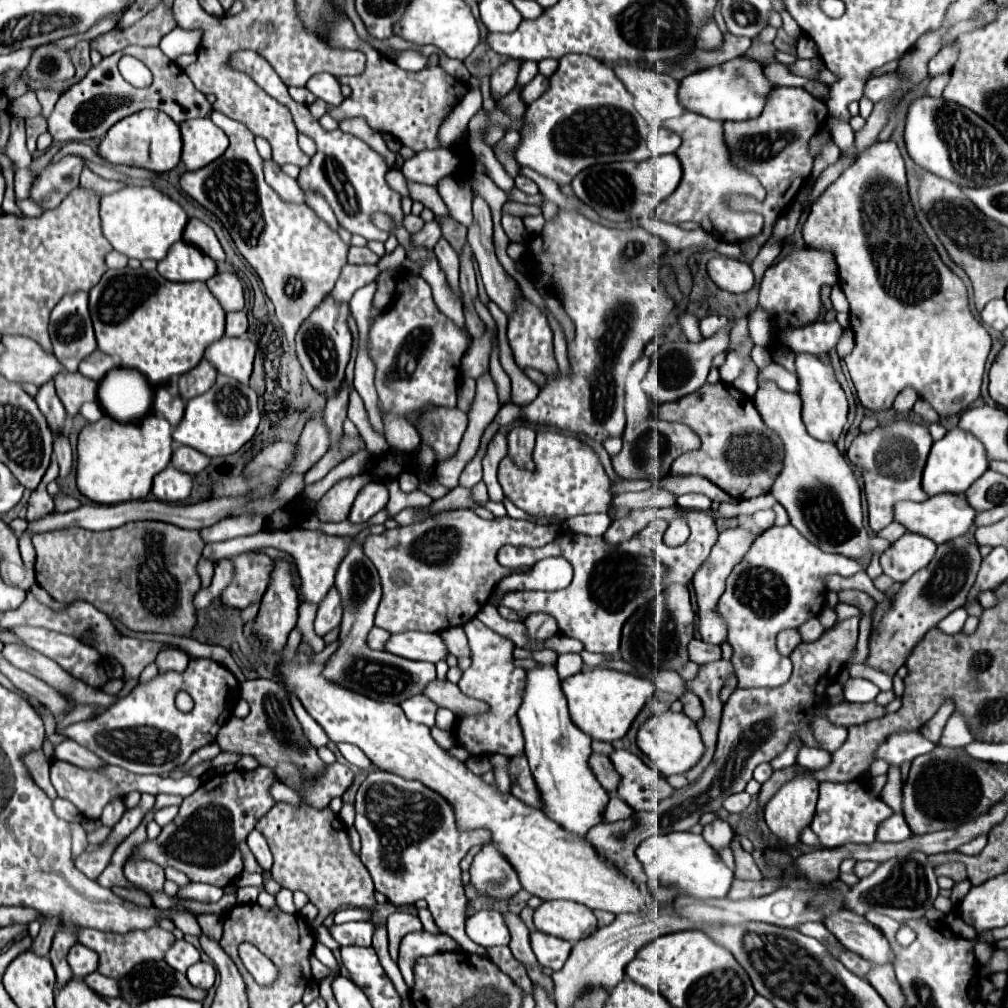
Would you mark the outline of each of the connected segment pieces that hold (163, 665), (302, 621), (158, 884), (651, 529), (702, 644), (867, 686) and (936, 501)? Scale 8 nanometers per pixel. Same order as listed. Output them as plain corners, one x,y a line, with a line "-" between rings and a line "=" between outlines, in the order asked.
172,647
172,649
164,649
158,657
156,657
156,665
160,671
184,671
188,665
190,657
186,653
182,653
180,649
=
302,603
298,607
298,625
296,625
296,629
302,633
302,641
308,643
312,647
312,651
316,651
316,653
324,649
324,641
314,631
317,609
317,604
=
128,861
124,865
124,877
138,889
146,893
162,891
164,887
164,869
152,865
150,861
=
702,511
686,513
690,525
690,537
680,547
668,547
664,543
664,531
668,523
664,519
656,519
648,523
636,537
608,545
602,537
588,537
574,531
560,531
554,541
544,547
502,547
498,553
498,561
504,567
532,567
538,557
546,555
562,555
574,567
574,579
566,589
560,591
514,591
502,599
502,605
516,611
520,621
524,621
530,613
546,613
552,615
558,623
558,633
582,641
586,651
592,653
618,653
620,645
620,629
626,619
646,601
650,601
650,591
654,591
652,579
660,579
660,583
672,585
690,585
696,569
706,561
712,545
718,539
718,531
714,519
=
698,637
688,645
688,653
690,653
690,659
694,663
698,663
698,665
706,665
706,663
712,663
712,661
722,659
720,645
706,643
706,641
698,639
=
848,679
844,683
844,697
848,701
858,701
858,703
864,703
864,701
874,701
876,695
880,693
880,689
868,681
868,679
=
940,493
934,497
928,497
926,501
914,503
914,501
898,501
894,505
894,521
904,525
908,533
920,533
928,539
932,539
936,545
950,541
952,537
964,535
972,523
974,523
976,511
968,505
966,497
954,495
954,493

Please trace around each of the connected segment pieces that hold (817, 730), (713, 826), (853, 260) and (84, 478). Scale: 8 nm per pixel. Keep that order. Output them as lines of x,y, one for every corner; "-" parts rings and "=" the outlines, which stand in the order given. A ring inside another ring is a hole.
818,717
814,723
812,723
812,731
816,735
816,739
822,743
822,747
826,751
834,751
838,749
840,743
844,743
844,737
846,737
846,729
844,727
836,727
832,723
828,723
824,717
=
718,819
718,821
710,823
710,825
706,825
702,835
704,835
706,843
708,843
714,851
722,851
724,847
730,845
730,841
732,841
732,837
734,837
734,831
732,831
732,827
730,827
726,821
=
876,141
872,147
868,147
864,153
860,153
854,163
832,183
828,185
828,189
812,203
810,207
810,215
802,227
804,233
804,241
808,247
818,247
822,251
830,251
836,259
838,265
838,285
842,287
848,303
850,303
850,327
854,331
854,349
850,351
850,355
846,355
846,365
852,377
852,383
856,387
856,395
860,399
860,403
870,409
870,411
882,411
882,409
890,409
892,401
896,399
896,395
904,389
904,387
914,387
920,397
924,397
926,401
930,401
930,405
938,411
940,417
948,417
954,413
960,413
964,409
968,409
978,397
980,397
980,385
982,385
982,375
986,369
986,359
990,353
990,335
988,331
976,321
976,317
970,313
968,307
968,291
966,285
962,283
962,279
958,275
954,275
940,259
940,255
936,253
936,247
932,245
932,241
928,239
928,235
924,233
920,221
916,219
914,207
910,203
910,195
908,195
908,185
906,185
906,169
904,169
904,159
900,155
900,149
894,141
=
104,415
96,423
82,427
78,437
76,485
84,497
100,505
144,499
152,489
152,479
172,459
172,427
160,415
146,415
140,421
120,423

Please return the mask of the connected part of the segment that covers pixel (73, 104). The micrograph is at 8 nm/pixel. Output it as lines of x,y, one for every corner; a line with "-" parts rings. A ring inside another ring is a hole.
130,45
128,49
116,51
108,57
102,57
102,61
88,71
88,75
72,85
56,103
54,111
48,117
48,131
54,137
54,141
84,141
84,139
100,139
104,133
118,123
120,119
138,113
142,109
160,109
168,117
172,117
176,123
208,117
212,111
212,105
206,101
206,97
194,89
192,81
186,77
186,73
170,61
158,47
136,47
-
122,55
132,55
148,65
152,71
152,85
144,89
132,87
118,71
118,59

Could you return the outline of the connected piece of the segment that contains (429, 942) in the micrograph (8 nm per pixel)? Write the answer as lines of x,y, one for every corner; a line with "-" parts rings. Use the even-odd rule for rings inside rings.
416,931
408,933
400,941
400,957
398,957
398,967
402,971
402,977
410,989
414,986
414,975
412,967
418,957
424,955
434,955
440,951
456,951
460,945
454,939
448,939
448,935
432,935
428,931

